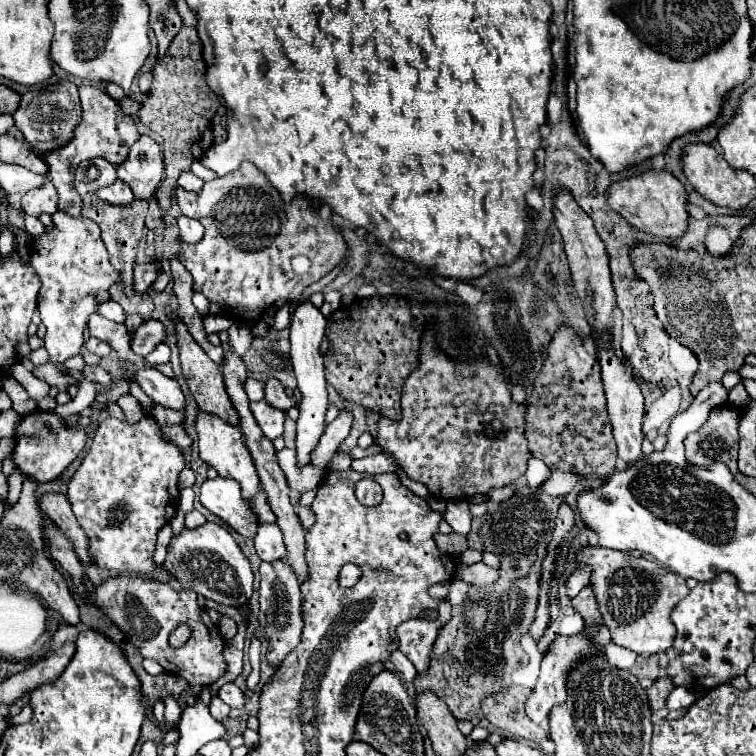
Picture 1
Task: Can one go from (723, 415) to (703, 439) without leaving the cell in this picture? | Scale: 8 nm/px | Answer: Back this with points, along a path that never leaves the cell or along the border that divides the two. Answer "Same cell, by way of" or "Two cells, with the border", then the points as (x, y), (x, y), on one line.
Same cell, by way of (711, 428)

